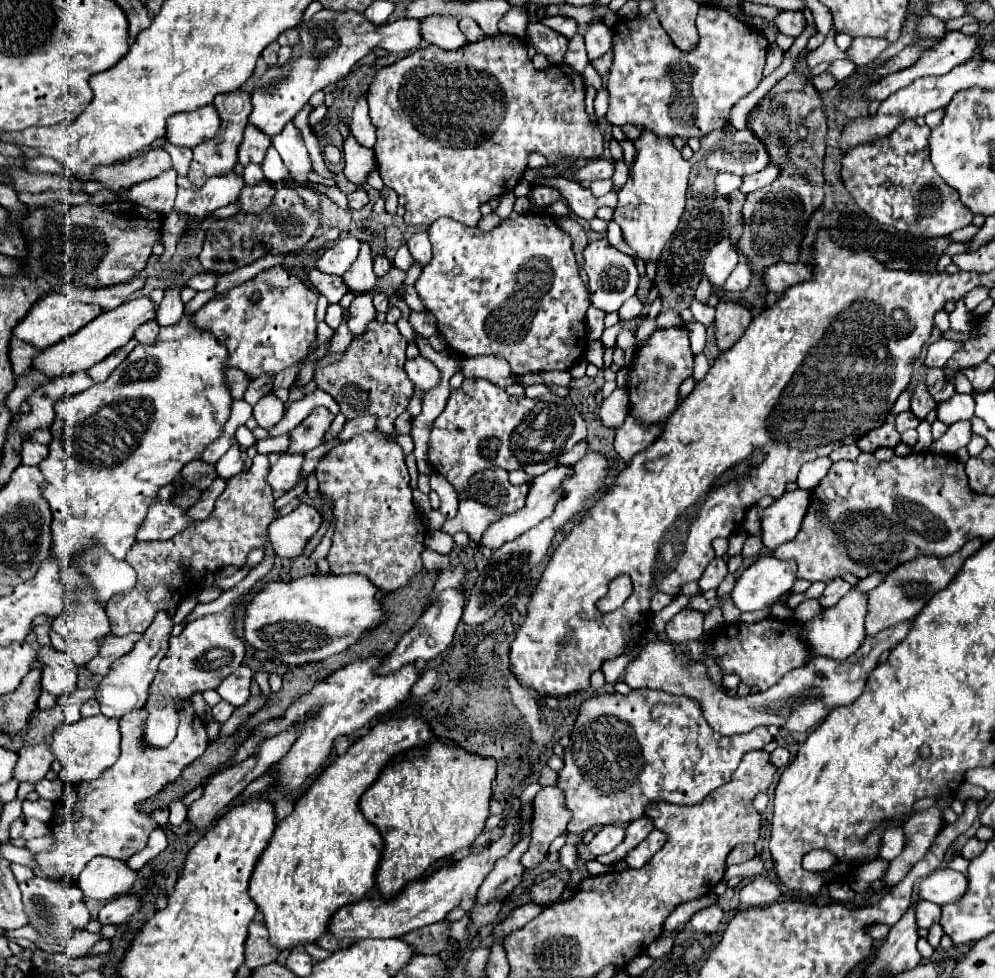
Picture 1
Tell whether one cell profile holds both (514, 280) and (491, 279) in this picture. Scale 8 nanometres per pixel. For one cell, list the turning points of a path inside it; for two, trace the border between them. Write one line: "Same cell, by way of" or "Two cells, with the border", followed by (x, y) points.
Same cell, by way of (502, 279)

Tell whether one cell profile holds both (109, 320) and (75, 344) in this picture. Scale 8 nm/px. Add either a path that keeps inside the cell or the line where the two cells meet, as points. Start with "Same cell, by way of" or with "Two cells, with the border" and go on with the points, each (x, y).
Same cell, by way of (98, 342)

